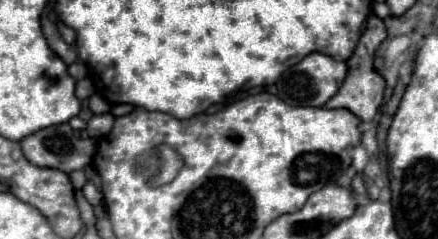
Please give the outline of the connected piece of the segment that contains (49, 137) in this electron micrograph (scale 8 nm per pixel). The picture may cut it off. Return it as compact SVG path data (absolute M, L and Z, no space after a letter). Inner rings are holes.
M67 122L59 124L59 126L49 126L49 128L37 130L35 134L21 140L21 148L31 164L45 166L45 168L57 168L67 174L73 170L85 168L95 156L95 140L91 140L91 138L83 140L79 136L79 132L75 132Z

